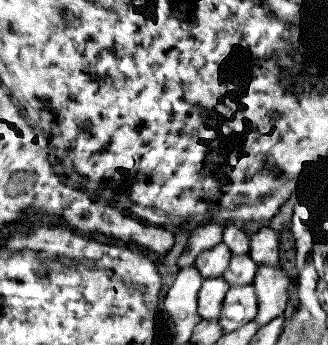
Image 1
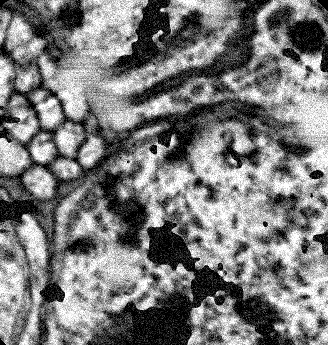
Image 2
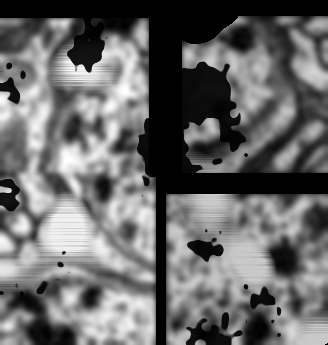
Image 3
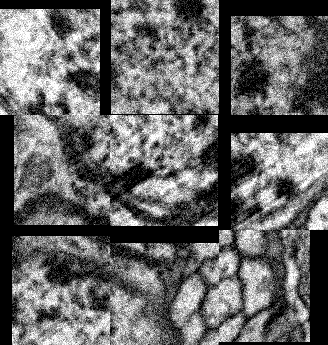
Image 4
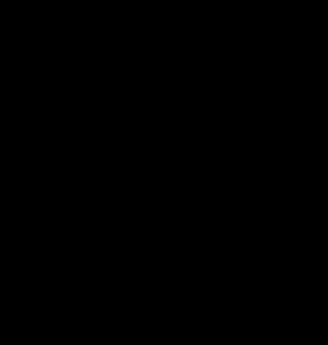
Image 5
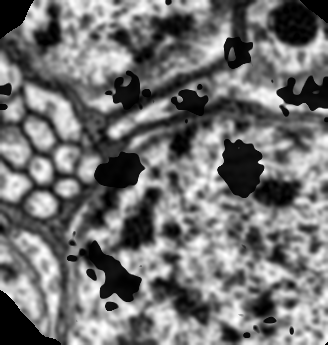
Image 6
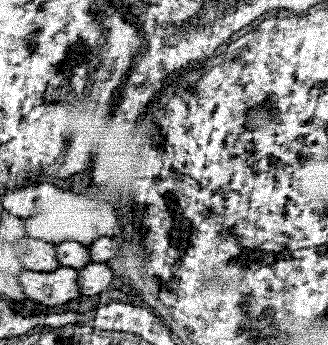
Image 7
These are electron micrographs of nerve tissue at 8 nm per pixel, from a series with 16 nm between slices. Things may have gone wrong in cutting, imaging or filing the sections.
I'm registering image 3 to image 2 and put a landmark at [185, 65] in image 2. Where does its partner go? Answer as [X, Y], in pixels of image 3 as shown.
[238, 163]

